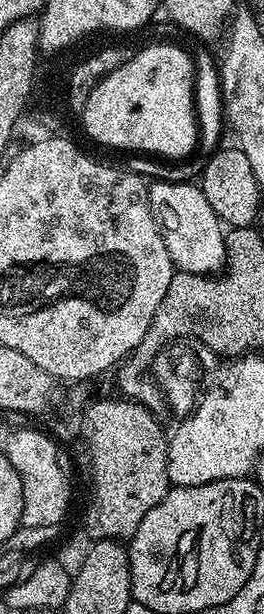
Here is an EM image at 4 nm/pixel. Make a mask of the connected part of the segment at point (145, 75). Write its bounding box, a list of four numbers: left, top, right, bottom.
[79,43,199,161]

